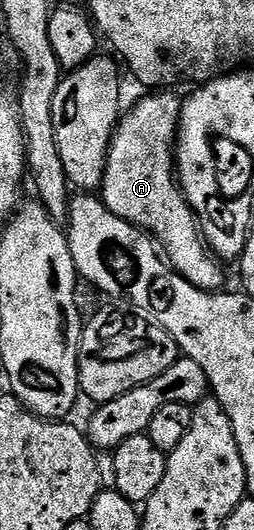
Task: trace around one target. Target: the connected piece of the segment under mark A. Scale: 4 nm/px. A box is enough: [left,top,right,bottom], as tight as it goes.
[101,91,227,291]

